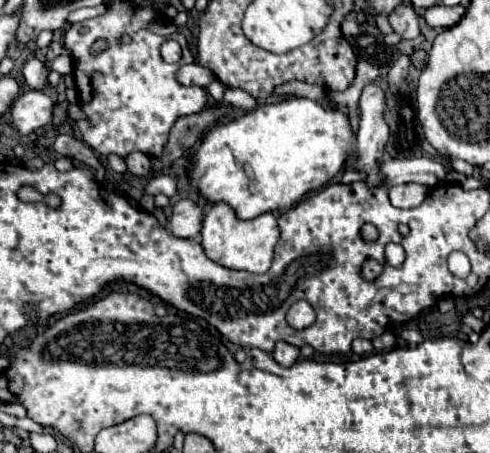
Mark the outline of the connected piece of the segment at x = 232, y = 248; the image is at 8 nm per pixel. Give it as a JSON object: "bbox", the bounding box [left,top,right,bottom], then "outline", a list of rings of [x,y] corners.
{"bbox":[201,203,279,273],"outline":[[[217,203],[203,219],[201,245],[205,249],[205,255],[227,269],[265,273],[271,267],[273,249],[277,241],[279,241],[279,227],[273,213],[263,213],[249,221],[239,221],[231,207],[227,207],[225,203]]]}

